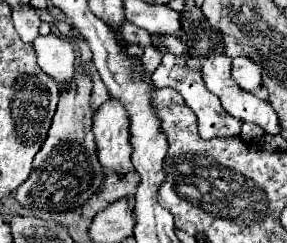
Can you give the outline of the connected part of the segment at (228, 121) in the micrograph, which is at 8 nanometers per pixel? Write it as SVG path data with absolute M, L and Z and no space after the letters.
M165 53L161 65L157 67L157 71L151 75L151 81L155 85L155 89L163 89L163 87L171 87L175 89L185 105L197 115L199 119L199 133L203 139L213 139L213 137L233 137L233 135L239 135L241 133L241 125L243 121L229 115L223 107L221 107L221 101L217 97L213 97L213 93L209 93L209 89L205 89L205 83L203 83L203 77L201 77L201 71L197 67L189 67L187 59L185 57L175 57L171 53Z

